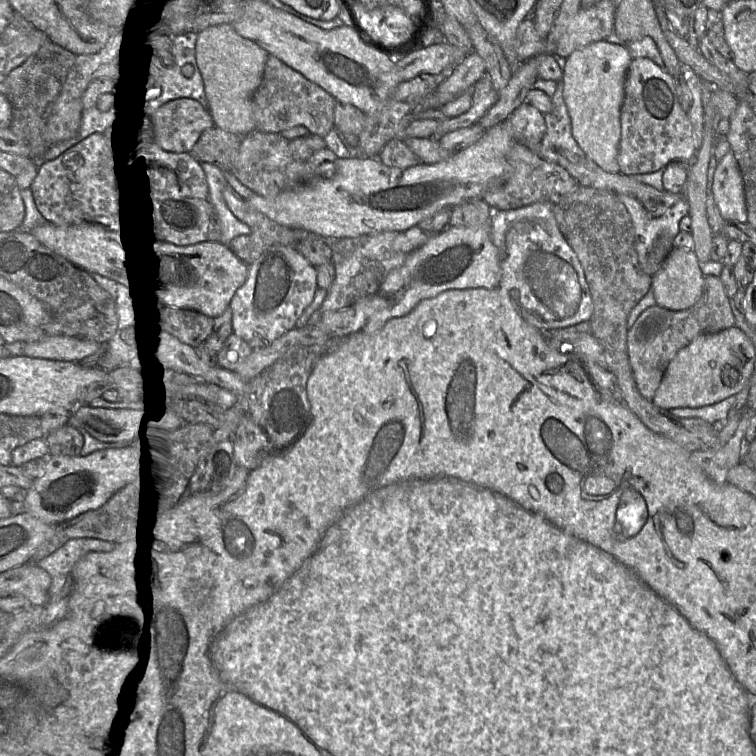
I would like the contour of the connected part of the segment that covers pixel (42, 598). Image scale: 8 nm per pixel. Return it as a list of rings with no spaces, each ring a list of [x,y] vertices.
[[[34,562],[25,563],[22,573],[12,589],[11,595],[20,595],[33,605],[41,606],[49,600],[51,576]]]

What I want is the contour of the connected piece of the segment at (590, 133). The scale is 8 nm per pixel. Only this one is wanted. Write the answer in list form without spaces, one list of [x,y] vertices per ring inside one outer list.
[[[600,40],[574,50],[565,58],[562,69],[563,98],[570,115],[572,135],[585,155],[610,173],[620,172],[617,159],[621,138],[620,114],[632,59],[624,45]]]

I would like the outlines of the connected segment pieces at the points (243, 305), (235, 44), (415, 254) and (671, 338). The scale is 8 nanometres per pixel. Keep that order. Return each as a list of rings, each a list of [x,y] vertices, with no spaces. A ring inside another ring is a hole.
[[[273,246],[248,267],[244,284],[233,295],[228,308],[232,311],[232,333],[244,339],[252,348],[261,348],[296,327],[298,319],[312,303],[317,285],[317,269],[297,248]]]
[[[232,24],[211,26],[197,34],[196,64],[216,127],[240,137],[256,130],[252,98],[261,84],[268,55],[258,44],[240,36]]]
[[[489,222],[477,227],[449,226],[445,230],[430,235],[428,240],[408,254],[402,266],[392,271],[381,283],[378,293],[387,297],[393,317],[409,314],[420,302],[433,298],[449,290],[472,288],[496,289],[501,278],[500,257],[491,238]]]
[[[704,276],[704,285],[699,300],[690,308],[681,311],[672,311],[658,305],[644,310],[633,326],[627,332],[627,355],[632,370],[636,387],[641,396],[652,401],[659,387],[664,373],[677,352],[687,346],[692,340],[701,334],[715,333],[735,325],[735,318],[731,311],[729,300],[726,296],[723,284],[719,276]]]

